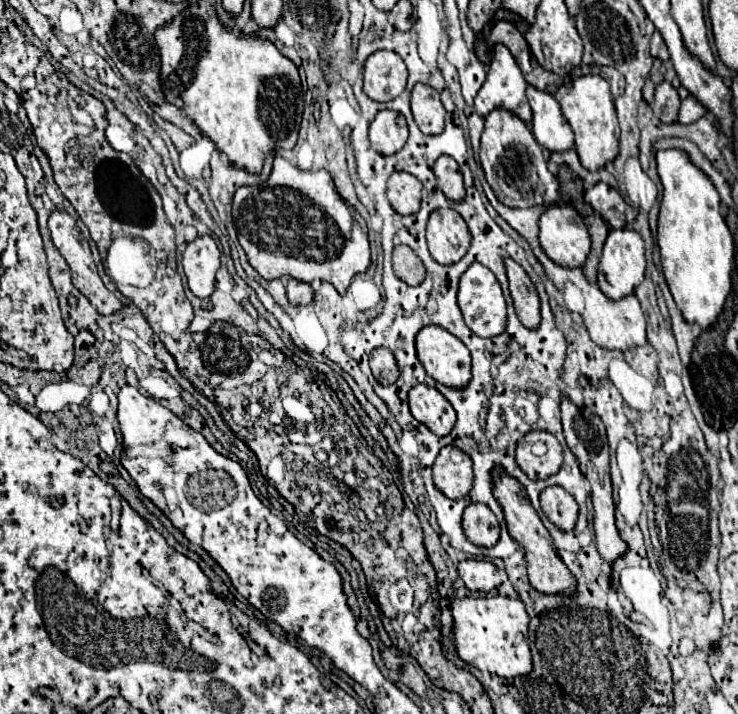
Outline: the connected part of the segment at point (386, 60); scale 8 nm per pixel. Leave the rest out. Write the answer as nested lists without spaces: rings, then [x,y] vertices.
[[[377,51],[365,61],[363,91],[369,99],[385,103],[407,85],[407,67],[395,51]]]

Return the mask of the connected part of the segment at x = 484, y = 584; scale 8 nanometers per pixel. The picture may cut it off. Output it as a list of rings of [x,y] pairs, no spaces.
[[[477,559],[461,561],[459,575],[471,591],[479,591],[479,593],[487,593],[499,587],[507,579],[505,571],[497,569],[491,561],[477,561]]]

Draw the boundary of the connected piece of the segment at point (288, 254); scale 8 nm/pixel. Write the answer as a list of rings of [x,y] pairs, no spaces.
[[[275,157],[267,181],[235,191],[233,219],[249,263],[263,279],[293,277],[307,283],[321,279],[335,285],[343,295],[351,279],[367,271],[371,263],[367,225],[363,217],[337,195],[335,183],[325,169],[301,171],[283,157]]]

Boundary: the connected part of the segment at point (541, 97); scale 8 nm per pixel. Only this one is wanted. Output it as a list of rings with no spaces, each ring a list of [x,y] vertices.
[[[527,87],[527,99],[533,109],[531,131],[537,143],[549,151],[565,151],[573,147],[573,131],[551,93]]]

